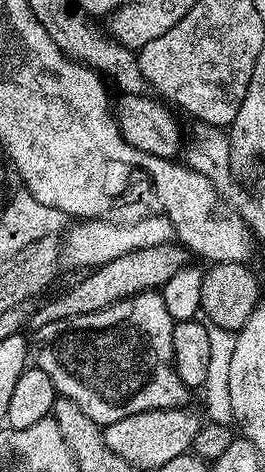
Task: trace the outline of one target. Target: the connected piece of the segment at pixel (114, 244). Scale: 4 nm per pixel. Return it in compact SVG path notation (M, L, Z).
M162 215L130 219L125 223L127 225L118 225L122 223L114 219L88 219L71 224L62 238L61 264L90 271L133 249L143 249L149 245L168 245L175 240L172 223Z

